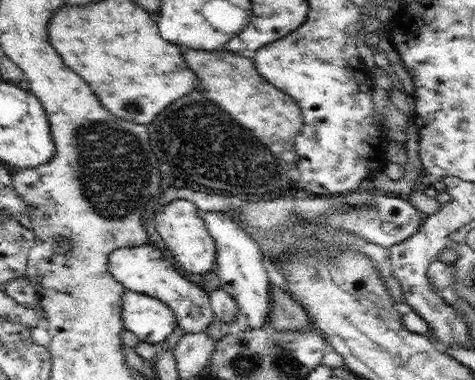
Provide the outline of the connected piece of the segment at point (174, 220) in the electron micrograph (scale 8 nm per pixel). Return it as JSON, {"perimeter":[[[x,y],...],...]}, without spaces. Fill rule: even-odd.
{"perimeter":[[[181,200],[169,203],[157,216],[155,221],[157,233],[163,238],[166,246],[173,254],[173,259],[181,269],[193,275],[208,275],[216,266],[215,240],[207,232],[204,219],[198,214],[192,202]]]}

